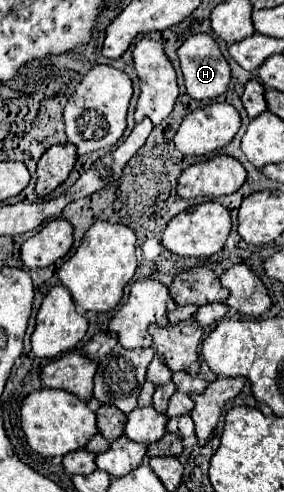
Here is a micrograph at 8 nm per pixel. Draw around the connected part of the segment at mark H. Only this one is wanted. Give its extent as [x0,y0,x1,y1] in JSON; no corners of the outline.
[179,36,231,102]

